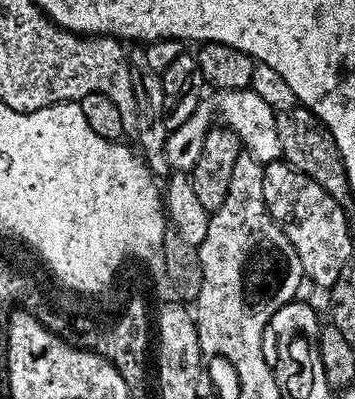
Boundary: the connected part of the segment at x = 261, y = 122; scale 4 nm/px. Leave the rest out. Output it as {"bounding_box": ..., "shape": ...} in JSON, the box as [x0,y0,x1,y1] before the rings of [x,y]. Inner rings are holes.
{"bounding_box":[166,87,282,173],"shape":[[[251,87],[227,92],[215,91],[207,95],[192,110],[192,118],[184,122],[184,126],[173,129],[166,138],[166,163],[174,172],[189,173],[196,166],[196,158],[200,158],[200,146],[204,146],[204,138],[210,128],[215,127],[214,120],[219,116],[221,123],[240,138],[243,149],[249,152],[259,164],[265,166],[273,164],[282,155],[280,138],[276,138],[276,113],[260,94],[256,94]]]}

